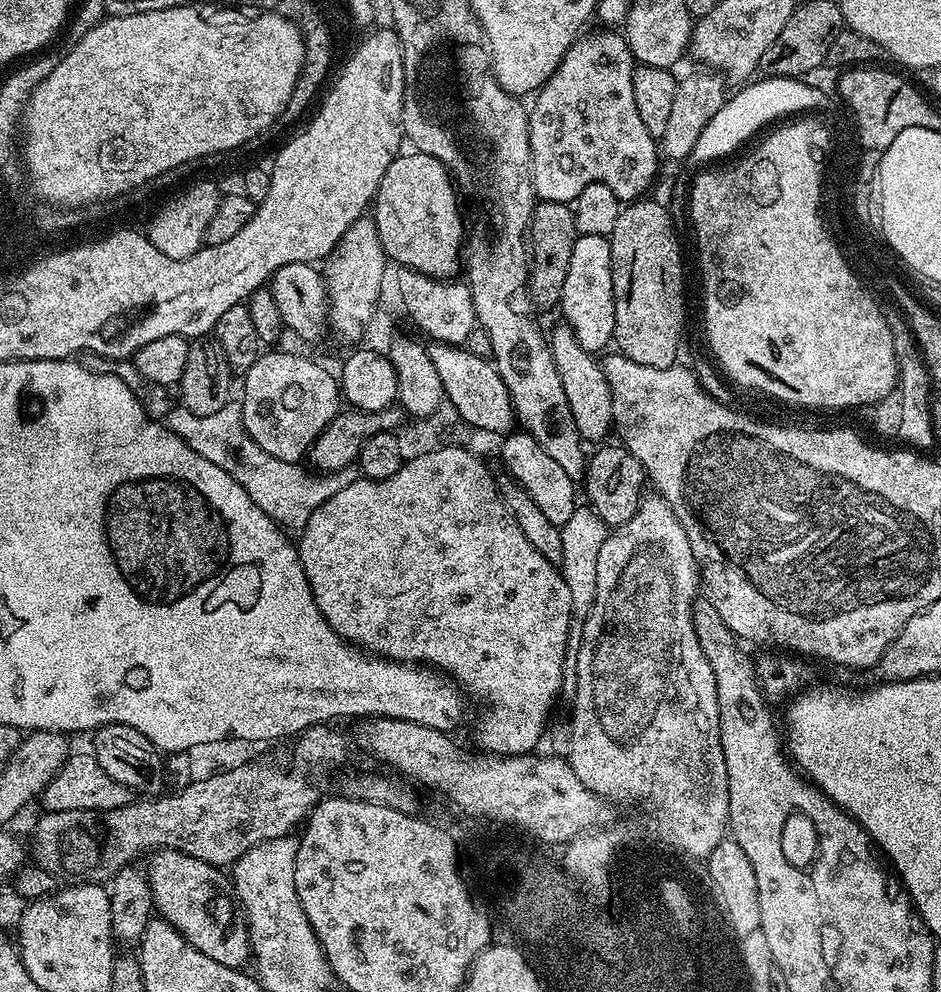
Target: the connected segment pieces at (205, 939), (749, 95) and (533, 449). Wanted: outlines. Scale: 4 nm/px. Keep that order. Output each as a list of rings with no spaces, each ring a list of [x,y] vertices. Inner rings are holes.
[[[173,848],[153,851],[147,857],[146,875],[152,891],[155,911],[190,946],[202,950],[206,958],[222,962],[222,966],[243,969],[252,955],[248,937],[247,919],[230,887],[230,880],[219,867],[207,864],[190,854],[182,854]]]
[[[763,77],[746,85],[743,85],[742,90],[738,91],[733,97],[727,97],[724,104],[719,108],[717,114],[714,114],[714,118],[710,118],[710,121],[706,124],[705,129],[701,134],[698,134],[698,139],[694,142],[694,147],[689,156],[689,163],[694,164],[696,168],[706,166],[724,159],[731,157],[746,140],[750,139],[760,128],[766,124],[771,125],[775,123],[776,118],[788,118],[799,114],[804,114],[806,110],[818,110],[829,104],[830,98],[823,94],[823,92],[808,86],[802,78],[797,77]]]
[[[513,430],[507,433],[503,440],[504,445],[500,448],[500,456],[508,467],[505,468],[507,475],[523,486],[526,494],[534,498],[534,503],[542,510],[542,514],[546,514],[546,518],[550,518],[550,522],[554,522],[554,526],[562,528],[578,507],[577,481],[572,480],[570,474],[566,474],[566,470],[562,470],[558,462],[554,462],[554,458],[550,458],[550,454],[546,454],[546,450],[538,446],[538,442],[534,442],[529,432]]]

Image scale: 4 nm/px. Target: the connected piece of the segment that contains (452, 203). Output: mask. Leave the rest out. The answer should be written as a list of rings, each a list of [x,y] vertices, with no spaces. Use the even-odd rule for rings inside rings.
[[[415,150],[397,156],[390,166],[386,166],[386,174],[382,174],[374,201],[374,219],[385,257],[389,261],[397,260],[397,265],[414,268],[427,276],[455,277],[462,268],[462,249],[466,239],[466,220],[460,217],[460,204],[462,200],[452,176],[444,164],[438,162],[438,158]]]

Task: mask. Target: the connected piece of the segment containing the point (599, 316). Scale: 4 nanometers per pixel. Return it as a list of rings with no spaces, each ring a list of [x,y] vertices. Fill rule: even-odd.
[[[577,235],[574,254],[570,254],[570,270],[558,305],[563,323],[571,328],[574,338],[590,354],[600,354],[614,337],[614,282],[612,281],[612,242],[606,236]]]

